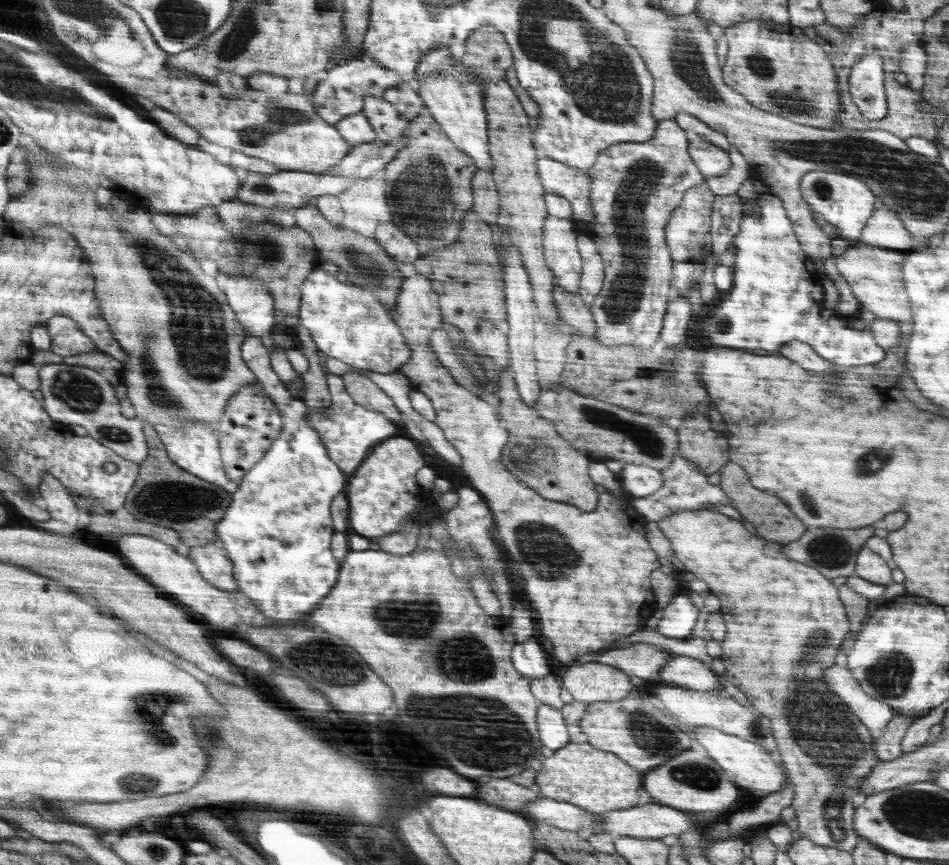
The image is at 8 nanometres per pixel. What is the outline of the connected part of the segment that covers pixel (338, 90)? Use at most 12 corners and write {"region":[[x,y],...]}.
{"region":[[361,53],[329,70],[311,102],[335,126],[380,98],[416,77],[388,70]]}

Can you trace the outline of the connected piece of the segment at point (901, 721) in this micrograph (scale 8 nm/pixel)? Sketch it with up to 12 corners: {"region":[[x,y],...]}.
{"region":[[895,714],[874,737],[880,761],[902,755],[906,729],[928,714]]}

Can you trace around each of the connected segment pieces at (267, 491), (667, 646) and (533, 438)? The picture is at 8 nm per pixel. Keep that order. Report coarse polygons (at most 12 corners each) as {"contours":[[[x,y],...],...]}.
{"contours":[[[260,337],[242,359],[282,430],[218,523],[267,622],[318,608],[344,490]],[[638,630],[621,643],[647,643],[673,655],[696,658],[714,671],[705,640],[677,640]],[[500,369],[496,414],[508,473],[545,499],[592,512],[590,465]]]}

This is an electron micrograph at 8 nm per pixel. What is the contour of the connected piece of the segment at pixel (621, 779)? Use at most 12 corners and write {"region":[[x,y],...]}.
{"region":[[568,743],[535,776],[542,797],[592,813],[638,804],[640,772]]}

